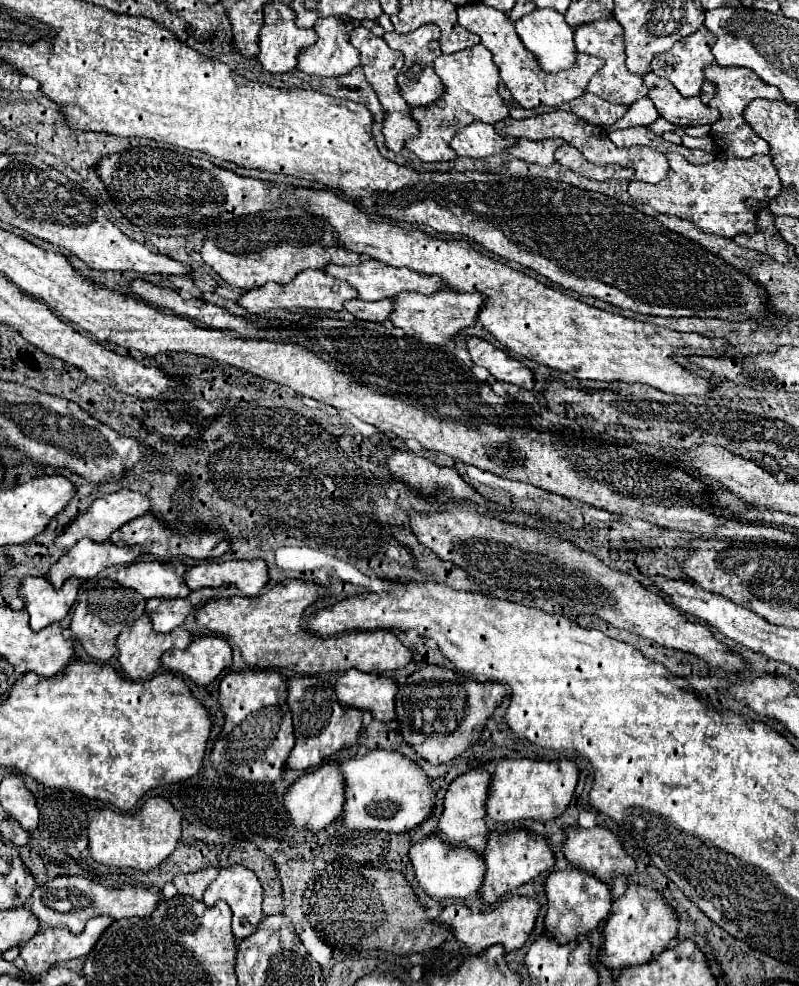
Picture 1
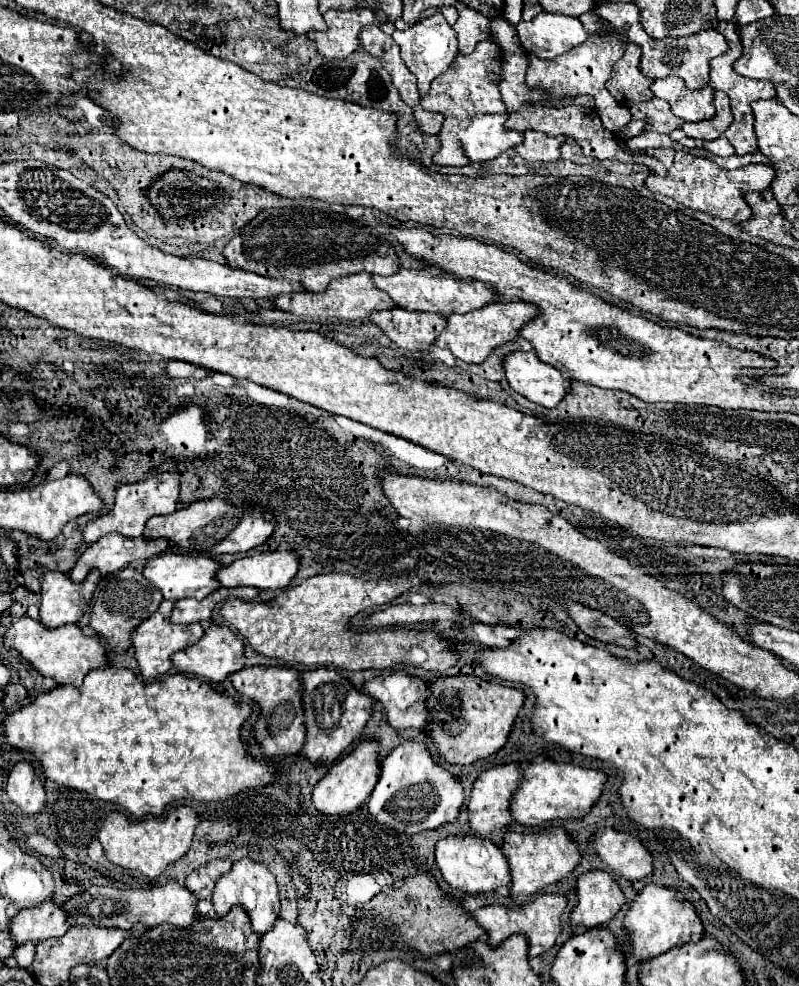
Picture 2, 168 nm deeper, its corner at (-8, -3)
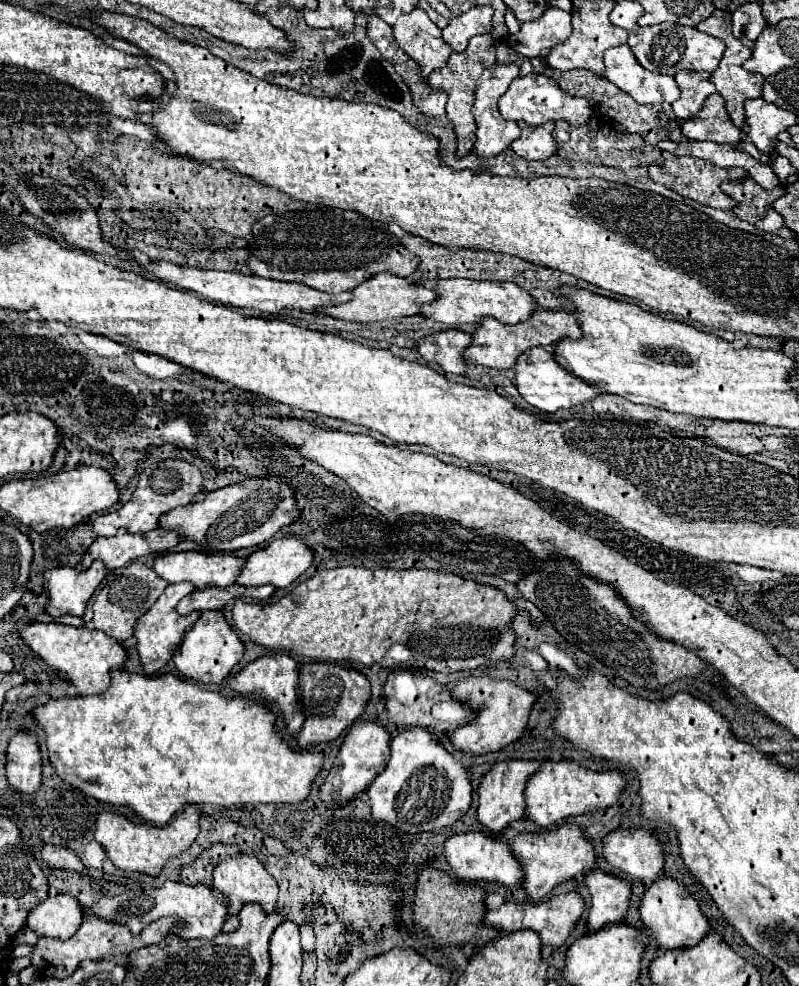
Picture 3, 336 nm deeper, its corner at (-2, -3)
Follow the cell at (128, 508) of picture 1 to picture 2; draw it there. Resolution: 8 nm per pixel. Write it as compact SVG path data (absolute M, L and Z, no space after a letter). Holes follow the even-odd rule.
M162 472L162 474L152 476L148 480L140 480L140 482L134 482L134 484L124 484L116 494L114 508L108 514L98 516L92 522L88 522L88 526L84 528L84 540L88 544L92 544L92 542L100 540L104 534L110 534L110 532L120 532L128 538L142 536L144 524L152 516L172 514L178 508L178 502L180 502L178 498L180 498L180 476L172 474L172 472Z

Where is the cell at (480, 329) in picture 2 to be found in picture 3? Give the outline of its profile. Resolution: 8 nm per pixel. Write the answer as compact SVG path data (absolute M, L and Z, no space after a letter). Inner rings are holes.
M542 310L530 314L528 320L518 324L504 324L492 316L484 316L476 330L472 332L470 346L464 348L464 358L470 364L480 364L498 370L512 370L516 358L534 346L550 346L562 338L580 338L580 326L576 324L574 316L566 310Z

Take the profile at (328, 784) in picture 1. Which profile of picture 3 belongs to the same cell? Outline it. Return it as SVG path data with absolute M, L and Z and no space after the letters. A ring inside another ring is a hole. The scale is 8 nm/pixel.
M354 724L354 728L350 728L350 732L346 734L340 752L336 756L336 760L340 760L340 766L334 764L332 770L328 772L324 784L320 786L320 800L324 802L324 806L338 806L342 802L350 802L356 794L364 792L370 782L374 780L374 776L382 774L382 770L386 768L386 762L390 760L390 734L388 730L384 730L380 724Z

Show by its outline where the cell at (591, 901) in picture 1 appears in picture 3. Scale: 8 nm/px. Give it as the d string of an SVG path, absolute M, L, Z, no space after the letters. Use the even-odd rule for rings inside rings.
M598 868L584 876L584 884L590 894L590 910L586 918L588 932L598 932L606 924L622 922L628 910L630 884Z

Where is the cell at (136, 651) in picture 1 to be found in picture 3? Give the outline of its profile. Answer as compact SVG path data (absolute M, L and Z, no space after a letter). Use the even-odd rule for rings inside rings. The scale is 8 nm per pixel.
M182 582L182 584L174 584L174 586L168 586L162 596L154 602L154 606L142 616L138 618L136 622L136 628L134 628L134 638L138 640L136 644L136 650L138 650L138 656L140 656L140 662L142 662L142 668L144 668L144 674L152 676L156 672L160 672L162 666L166 666L166 662L174 656L174 650L178 650L178 646L182 644L184 640L184 634L194 626L198 614L188 614L188 616L180 616L176 612L176 604L194 590L194 586L190 586L190 582Z

